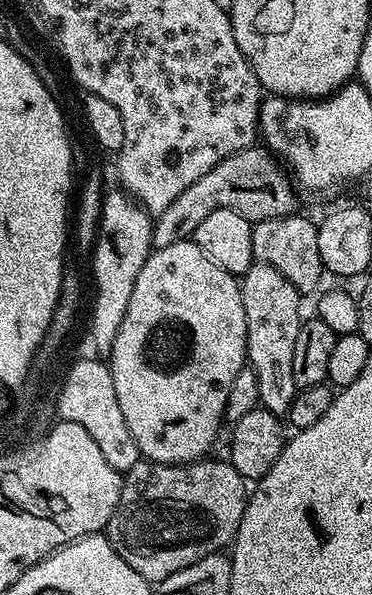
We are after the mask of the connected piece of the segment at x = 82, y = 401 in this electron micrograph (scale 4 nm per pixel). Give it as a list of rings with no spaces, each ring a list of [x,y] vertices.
[[[104,361],[96,365],[85,363],[77,366],[58,408],[64,410],[63,418],[74,421],[75,424],[83,424],[83,428],[91,432],[91,440],[99,444],[99,452],[103,452],[103,457],[107,459],[107,464],[111,464],[111,468],[127,472],[135,463],[142,461],[141,449],[135,444],[135,436],[131,436],[131,428],[127,428],[127,420],[119,409],[119,396],[115,396],[112,369]]]

